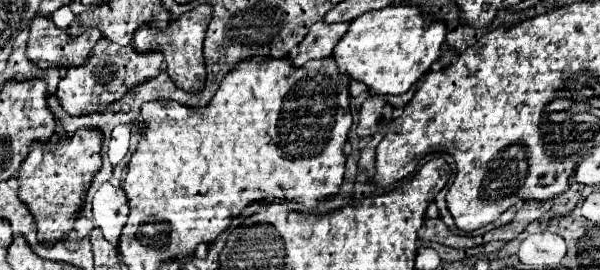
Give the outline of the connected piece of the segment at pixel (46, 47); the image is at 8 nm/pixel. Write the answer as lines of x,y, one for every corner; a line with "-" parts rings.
36,17
30,25
26,57
42,69
48,67
78,67
90,55
102,35
90,29
84,35
70,39
64,29
58,29
52,19

